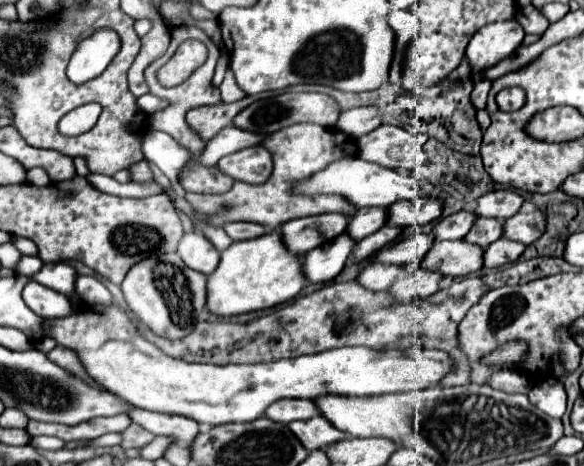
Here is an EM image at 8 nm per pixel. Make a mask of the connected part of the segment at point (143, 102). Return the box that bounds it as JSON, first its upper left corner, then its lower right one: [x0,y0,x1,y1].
[136,93,168,115]

